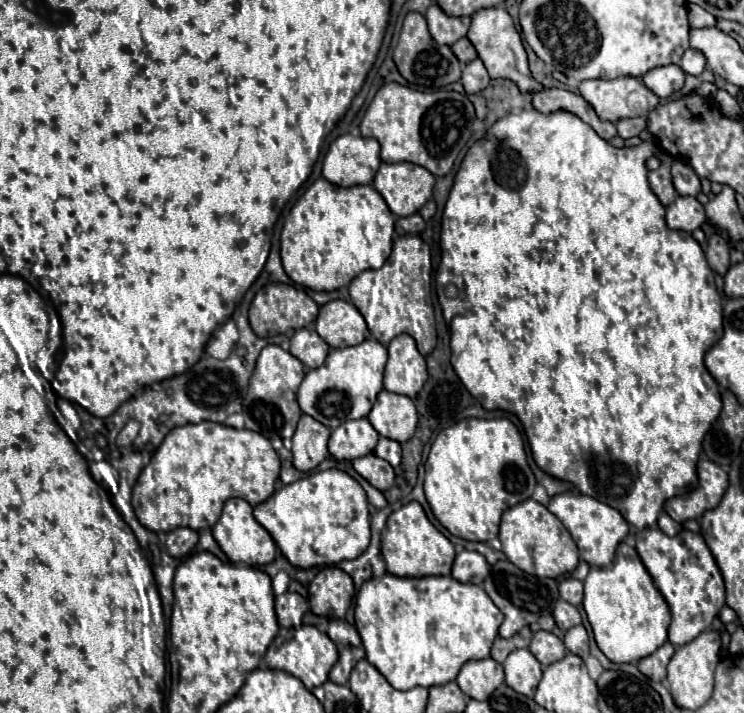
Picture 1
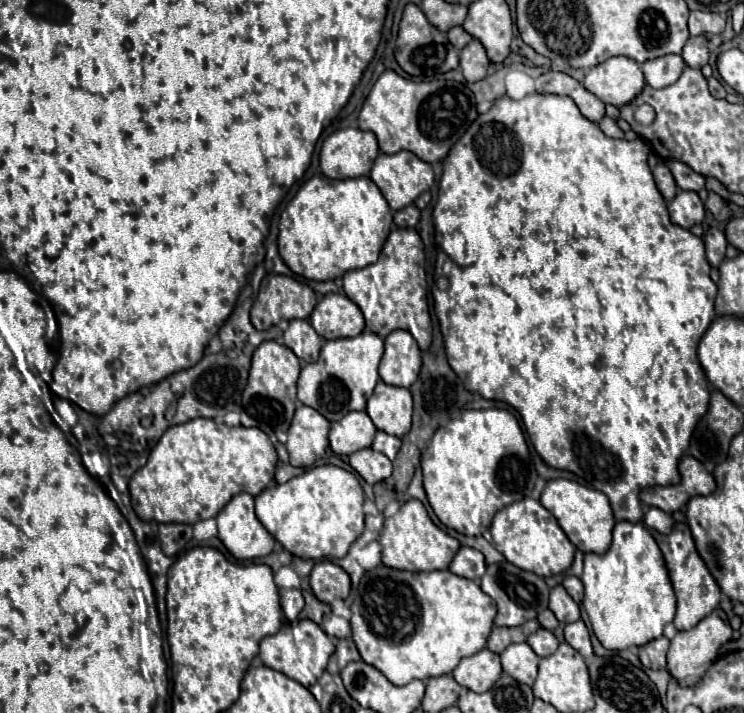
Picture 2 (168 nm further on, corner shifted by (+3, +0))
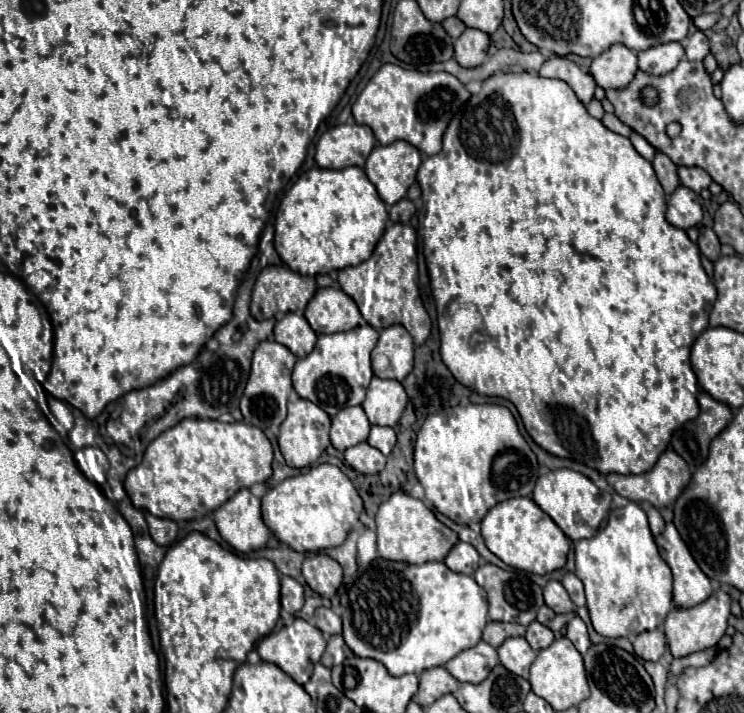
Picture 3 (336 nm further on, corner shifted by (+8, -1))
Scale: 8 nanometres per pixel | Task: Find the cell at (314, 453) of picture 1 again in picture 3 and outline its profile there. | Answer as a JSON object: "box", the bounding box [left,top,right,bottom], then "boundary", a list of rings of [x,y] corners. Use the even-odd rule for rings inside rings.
{"box":[279,398,329,468],"boundary":[[[295,398],[287,404],[287,418],[279,426],[279,450],[291,468],[305,468],[317,462],[317,458],[329,448],[329,416],[325,410],[307,402],[305,398]],[[313,422],[321,422],[321,428],[315,428]]]}

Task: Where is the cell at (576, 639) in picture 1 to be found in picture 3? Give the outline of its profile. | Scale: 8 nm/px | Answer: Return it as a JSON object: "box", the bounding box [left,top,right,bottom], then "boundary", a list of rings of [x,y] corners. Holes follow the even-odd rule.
{"box":[567,616,591,654],"boundary":[[[575,616],[575,618],[567,624],[567,638],[575,644],[575,648],[577,648],[581,654],[585,654],[587,648],[591,646],[591,640],[589,640],[589,634],[587,634],[587,626],[585,626],[585,622],[583,622],[579,616]]]}

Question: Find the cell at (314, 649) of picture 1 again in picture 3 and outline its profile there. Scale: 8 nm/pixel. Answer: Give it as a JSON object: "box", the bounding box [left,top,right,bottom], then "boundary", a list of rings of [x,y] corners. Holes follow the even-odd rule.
{"box":[257,618,325,684],"boundary":[[[295,618],[295,622],[291,626],[283,626],[281,630],[265,636],[261,640],[261,644],[257,646],[257,652],[261,656],[261,660],[271,662],[275,666],[279,666],[285,674],[289,674],[297,684],[305,684],[311,678],[313,666],[321,660],[321,654],[325,650],[325,638],[319,632],[317,626],[313,626],[307,620]]]}

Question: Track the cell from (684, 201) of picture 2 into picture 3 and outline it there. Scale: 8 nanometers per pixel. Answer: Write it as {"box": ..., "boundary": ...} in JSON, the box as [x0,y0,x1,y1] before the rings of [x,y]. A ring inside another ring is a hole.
{"box":[667,186,703,228],"boundary":[[[679,186],[667,202],[667,220],[677,228],[691,228],[703,218],[701,198],[687,186]]]}

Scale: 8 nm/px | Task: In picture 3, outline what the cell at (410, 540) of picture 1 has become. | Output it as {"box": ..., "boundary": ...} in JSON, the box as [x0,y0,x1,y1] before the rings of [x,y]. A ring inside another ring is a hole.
{"box":[377,490,459,564],"boundary":[[[397,490],[379,506],[377,522],[377,550],[383,560],[399,560],[409,564],[423,564],[431,560],[443,560],[457,544],[459,536],[435,518],[435,514],[417,498],[403,490]]]}

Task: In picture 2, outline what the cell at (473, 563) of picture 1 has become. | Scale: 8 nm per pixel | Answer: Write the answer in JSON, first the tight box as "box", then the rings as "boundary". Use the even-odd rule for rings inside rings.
{"box":[450,547,486,581],"boundary":[[[460,547],[460,551],[454,555],[450,563],[450,571],[458,577],[478,581],[486,571],[484,555],[472,547]]]}

